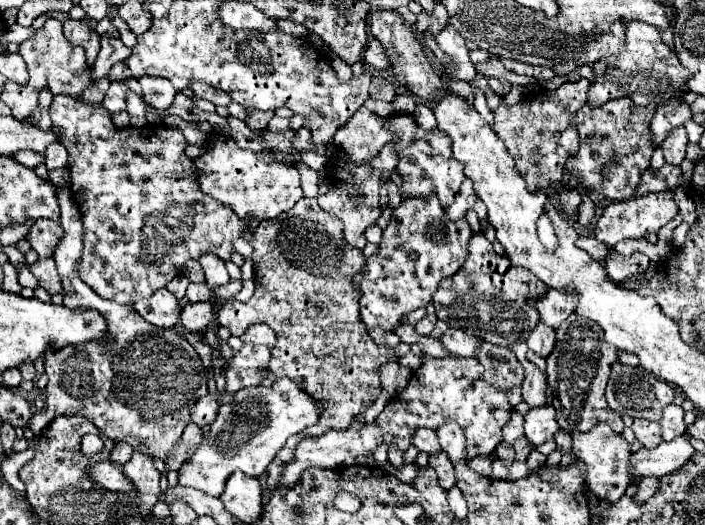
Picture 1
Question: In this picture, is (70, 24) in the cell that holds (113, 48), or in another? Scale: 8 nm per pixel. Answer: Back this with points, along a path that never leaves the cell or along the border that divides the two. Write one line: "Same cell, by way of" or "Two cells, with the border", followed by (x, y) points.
Two cells, with the border (91, 67), (93, 66), (93, 63), (96, 61), (96, 58), (98, 57), (100, 51), (100, 36)

